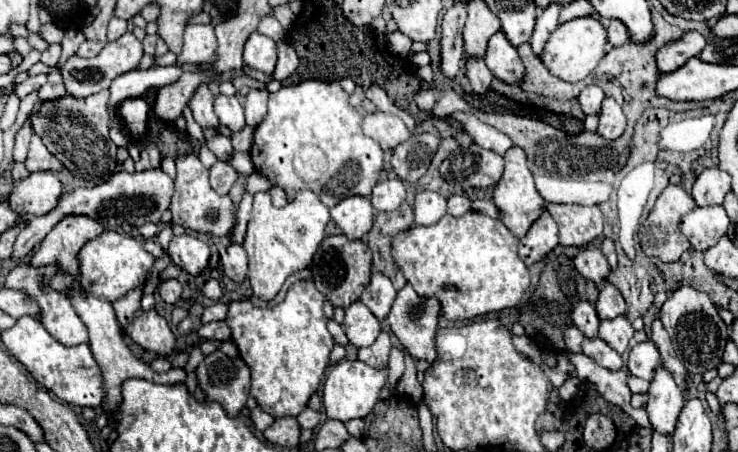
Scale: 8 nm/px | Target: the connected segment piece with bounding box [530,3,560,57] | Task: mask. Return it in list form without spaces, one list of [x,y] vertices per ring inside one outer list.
[[[552,3],[552,5],[548,5],[546,9],[540,11],[540,15],[536,19],[536,27],[534,27],[532,39],[530,39],[530,47],[532,47],[532,53],[536,57],[542,55],[550,33],[558,27],[558,13],[560,13],[560,5],[558,3]]]

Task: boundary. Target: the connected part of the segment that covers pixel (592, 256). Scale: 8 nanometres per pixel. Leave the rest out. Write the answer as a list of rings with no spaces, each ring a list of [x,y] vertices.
[[[588,247],[580,255],[576,255],[574,257],[574,265],[576,265],[578,273],[586,281],[592,281],[596,285],[600,285],[602,281],[606,281],[608,273],[610,273],[610,265],[608,265],[606,257],[596,247]]]

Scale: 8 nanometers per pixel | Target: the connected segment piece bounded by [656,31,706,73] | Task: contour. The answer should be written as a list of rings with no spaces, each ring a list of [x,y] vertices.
[[[686,31],[680,41],[672,41],[672,45],[664,45],[660,53],[656,53],[656,65],[662,73],[676,71],[688,59],[696,57],[704,49],[706,41],[698,31]]]

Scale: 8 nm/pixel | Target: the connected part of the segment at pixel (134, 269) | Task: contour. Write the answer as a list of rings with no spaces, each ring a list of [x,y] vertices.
[[[104,231],[102,235],[98,235],[82,247],[78,261],[82,285],[94,297],[100,297],[104,301],[116,301],[118,297],[142,283],[146,271],[154,263],[154,257],[142,249],[142,241],[132,239],[128,235],[120,235],[116,231]]]

